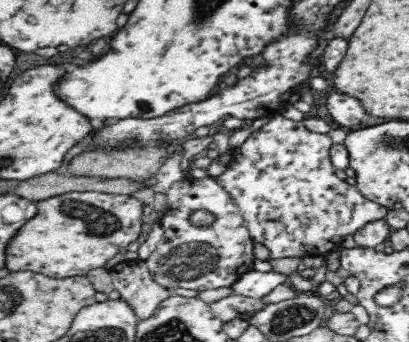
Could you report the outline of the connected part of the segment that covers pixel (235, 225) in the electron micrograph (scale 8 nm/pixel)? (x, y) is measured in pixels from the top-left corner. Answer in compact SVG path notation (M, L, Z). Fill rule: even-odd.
M206 177L202 180L193 178L175 182L166 192L167 208L160 218L164 234L157 250L146 261L151 271L151 277L160 286L167 290L184 288L187 290L203 290L231 287L243 274L253 271L256 257L254 256L255 243L251 239L249 229L245 226L243 215L233 199L227 195L225 189L215 181ZM205 209L216 216L216 221L209 226L195 227L189 223L189 212Z

